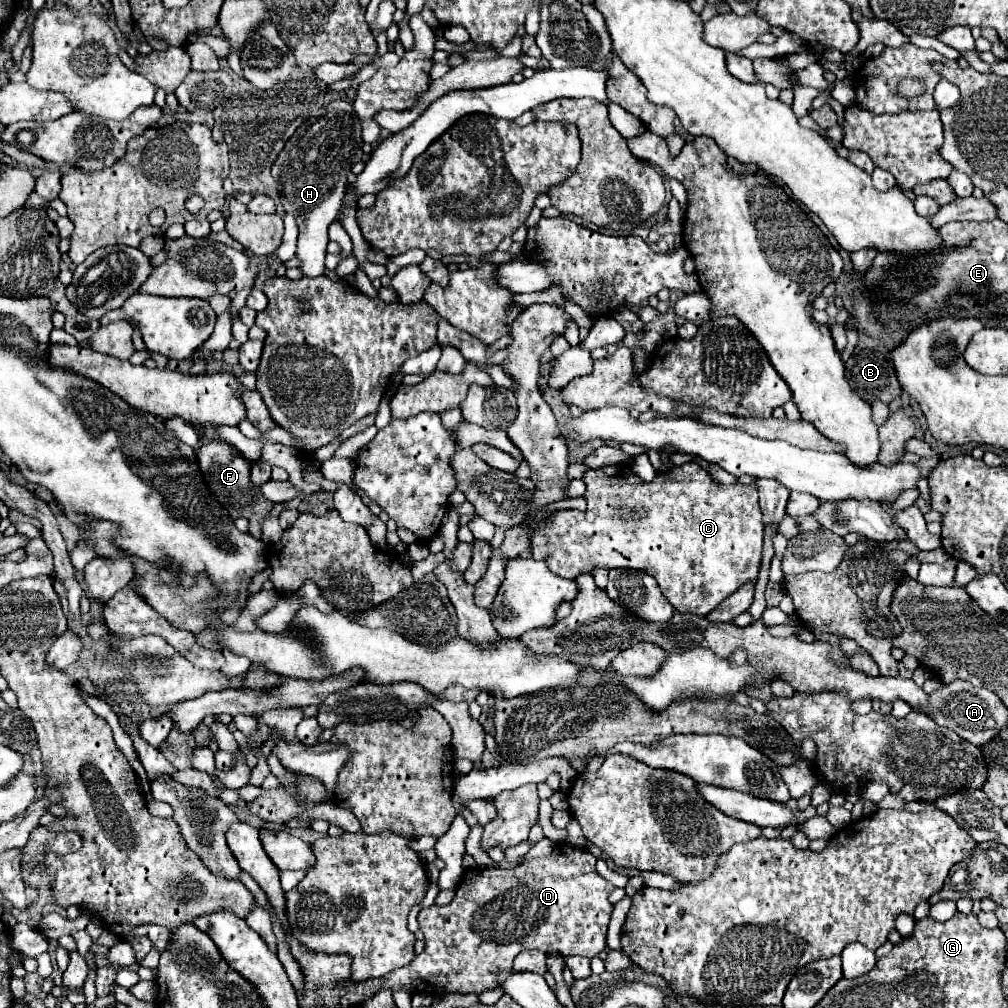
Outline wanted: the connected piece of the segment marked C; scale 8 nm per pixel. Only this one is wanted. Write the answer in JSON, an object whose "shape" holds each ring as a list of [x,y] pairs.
{"shape":[[[622,463],[588,469],[582,481],[586,483],[586,511],[558,511],[532,537],[532,557],[546,561],[552,573],[576,579],[578,573],[592,573],[592,569],[598,567],[640,569],[656,579],[664,597],[676,611],[702,617],[708,615],[720,601],[736,593],[738,587],[756,581],[760,571],[764,525],[754,483],[716,483],[698,463],[684,463],[668,471],[658,471],[650,483],[640,481],[630,467]]]}

